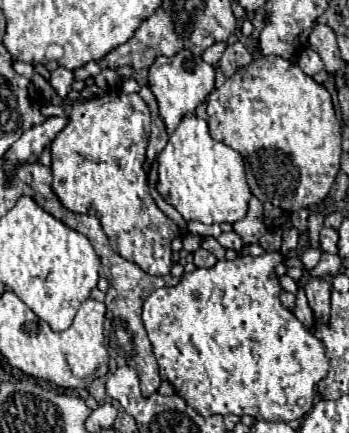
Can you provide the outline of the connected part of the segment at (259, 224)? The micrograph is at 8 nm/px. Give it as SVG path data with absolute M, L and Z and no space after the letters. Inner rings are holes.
M251 196L247 216L245 216L243 220L239 220L239 222L233 224L235 232L243 238L245 244L253 244L253 242L257 242L257 240L267 232L263 220L261 220L261 214L263 214L263 208L261 208L259 198Z

